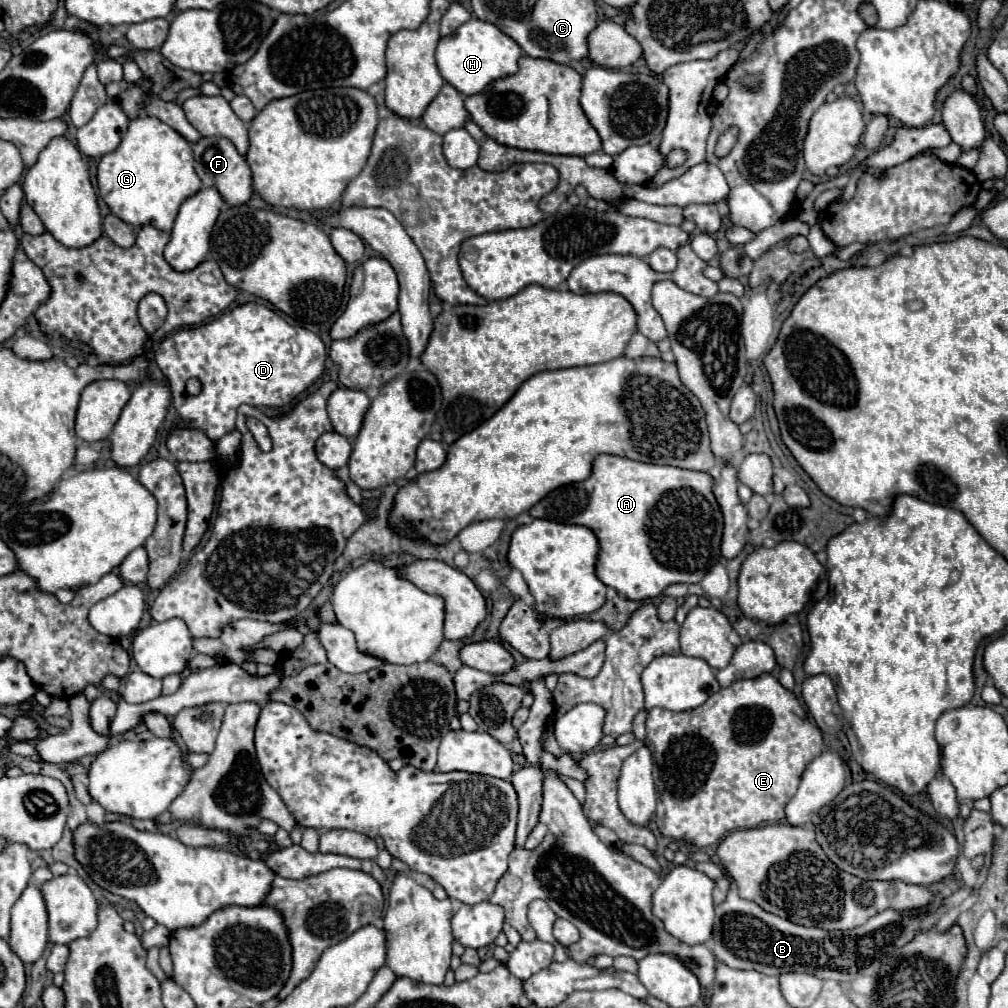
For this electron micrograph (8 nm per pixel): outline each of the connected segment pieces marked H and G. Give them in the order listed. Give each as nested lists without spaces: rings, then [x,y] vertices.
[[[471,17],[453,35],[443,37],[439,41],[435,57],[437,57],[437,67],[441,77],[449,85],[453,85],[461,95],[469,97],[469,95],[481,93],[487,85],[491,85],[497,79],[515,75],[519,69],[517,61],[521,53],[523,53],[521,47],[503,31],[499,31],[493,23]]]
[[[137,117],[129,123],[129,129],[121,141],[121,145],[113,151],[107,153],[97,167],[97,181],[99,181],[99,193],[103,201],[109,205],[111,213],[123,219],[125,223],[133,227],[143,227],[143,225],[153,225],[161,231],[171,231],[173,221],[177,217],[179,205],[195,195],[201,189],[201,179],[197,177],[193,169],[193,151],[191,143],[187,143],[175,129],[171,129],[167,123],[159,121],[157,117]]]

